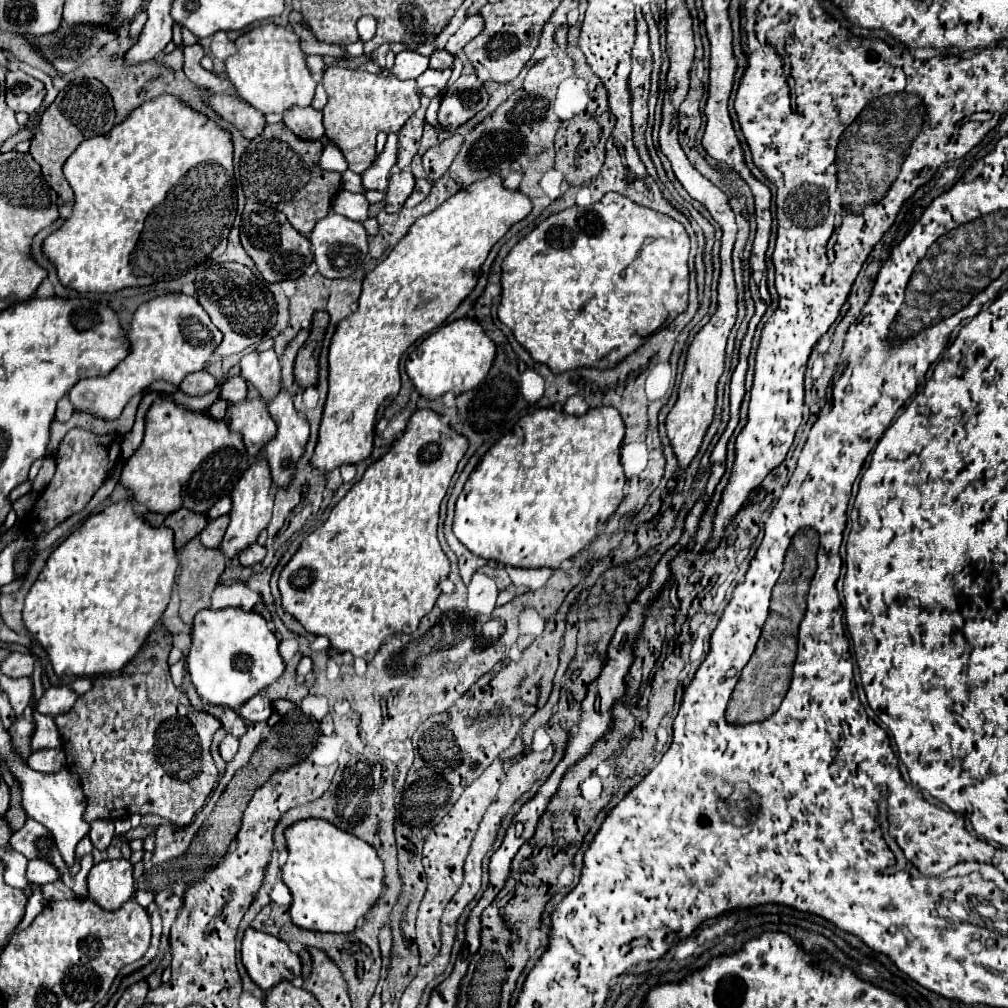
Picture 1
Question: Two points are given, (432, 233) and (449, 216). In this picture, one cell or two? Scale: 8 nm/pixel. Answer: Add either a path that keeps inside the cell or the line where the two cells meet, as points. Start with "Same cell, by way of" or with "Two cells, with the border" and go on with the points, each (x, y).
Same cell, by way of (436, 220)

